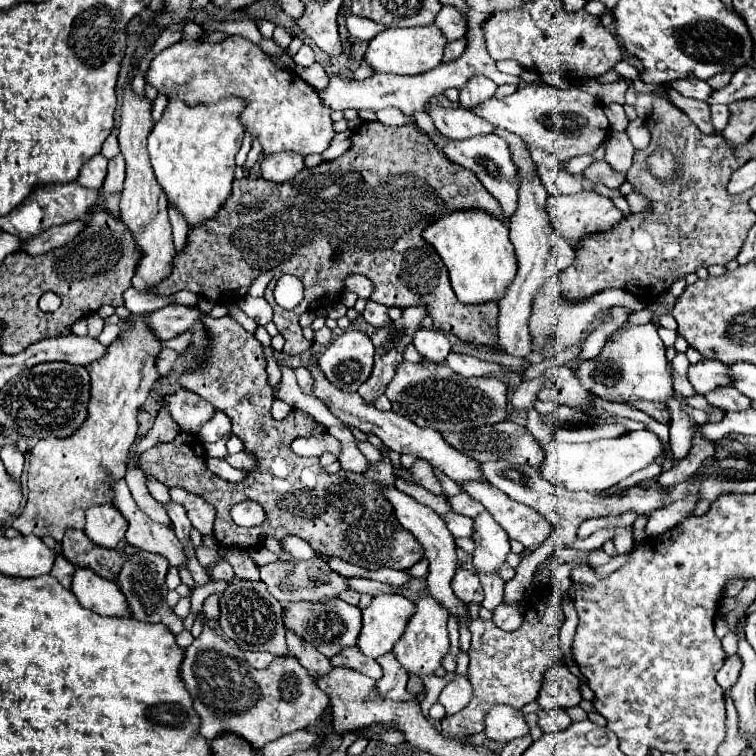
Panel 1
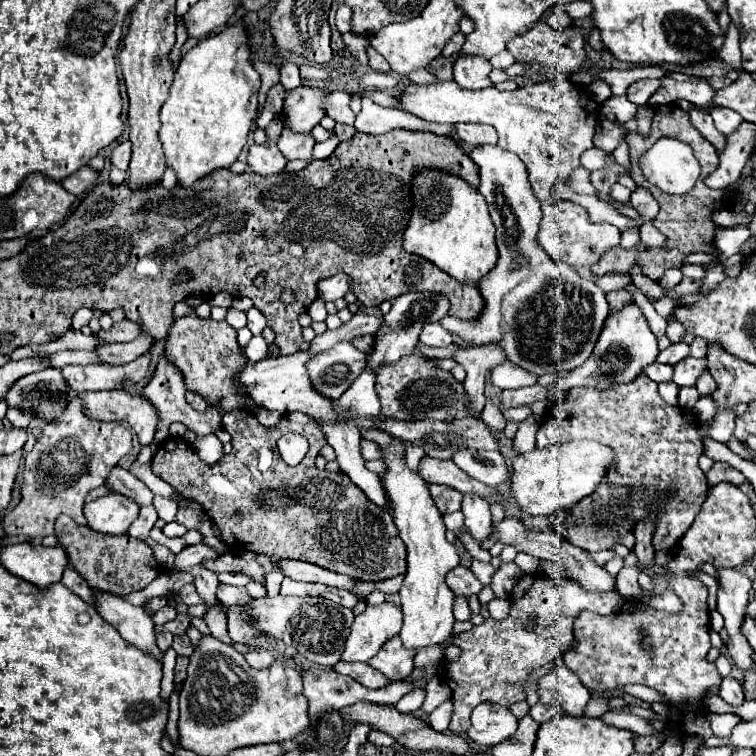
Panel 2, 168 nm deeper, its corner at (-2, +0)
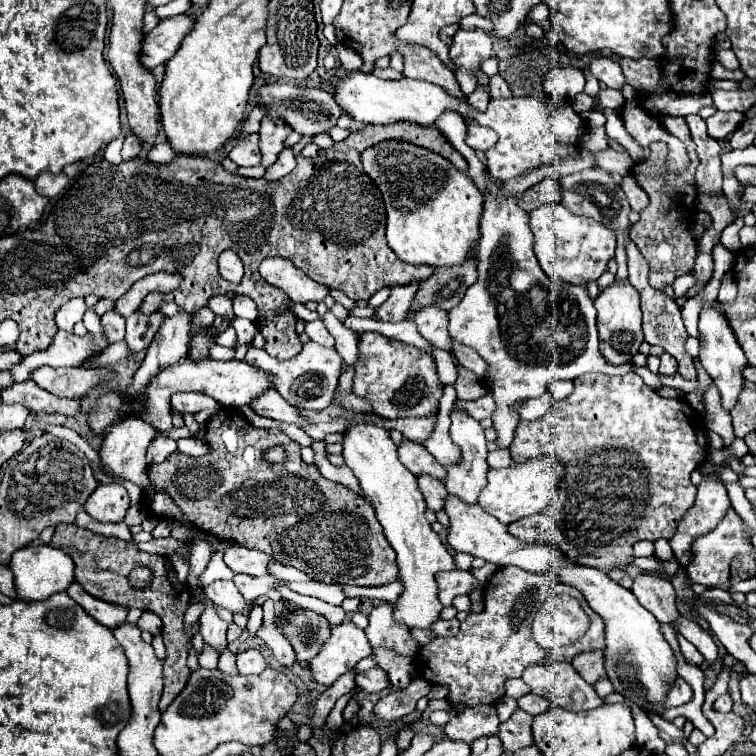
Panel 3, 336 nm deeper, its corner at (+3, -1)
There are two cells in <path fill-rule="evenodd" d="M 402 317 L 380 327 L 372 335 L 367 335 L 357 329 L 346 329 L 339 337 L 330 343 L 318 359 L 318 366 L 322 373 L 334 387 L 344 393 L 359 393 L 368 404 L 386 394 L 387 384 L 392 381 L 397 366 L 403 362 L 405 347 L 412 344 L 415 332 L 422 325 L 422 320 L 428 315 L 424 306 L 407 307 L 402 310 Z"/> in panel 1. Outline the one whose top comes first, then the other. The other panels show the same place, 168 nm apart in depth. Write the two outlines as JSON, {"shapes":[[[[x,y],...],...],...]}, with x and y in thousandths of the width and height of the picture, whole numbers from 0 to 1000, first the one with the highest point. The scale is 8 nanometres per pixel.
{"shapes":[[[[561,405],[538,406],[532,410],[532,419],[524,425],[515,426],[509,433],[503,433],[496,440],[489,443],[496,456],[496,479],[488,501],[475,511],[475,524],[487,534],[495,536],[495,530],[503,524],[511,521],[512,508],[519,504],[520,495],[524,493],[525,484],[533,479],[533,467],[536,459],[545,455],[549,439],[558,430],[558,423],[566,417],[566,410]]],[[[458,435],[437,454],[421,475],[426,493],[455,520],[474,517],[493,489],[496,456],[485,440]]]]}

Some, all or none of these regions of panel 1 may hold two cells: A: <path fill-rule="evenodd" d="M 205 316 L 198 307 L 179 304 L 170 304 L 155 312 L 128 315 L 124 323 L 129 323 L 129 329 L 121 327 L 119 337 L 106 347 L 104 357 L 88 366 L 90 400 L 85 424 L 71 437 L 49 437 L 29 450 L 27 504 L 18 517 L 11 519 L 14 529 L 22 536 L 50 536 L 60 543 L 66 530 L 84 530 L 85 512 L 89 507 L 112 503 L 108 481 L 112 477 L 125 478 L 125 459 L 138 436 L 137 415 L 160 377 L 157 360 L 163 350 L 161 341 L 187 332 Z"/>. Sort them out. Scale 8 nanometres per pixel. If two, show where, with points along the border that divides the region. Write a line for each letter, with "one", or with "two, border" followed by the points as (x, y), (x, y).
A: two, border (152, 312), (147, 317), (147, 322), (161, 340)

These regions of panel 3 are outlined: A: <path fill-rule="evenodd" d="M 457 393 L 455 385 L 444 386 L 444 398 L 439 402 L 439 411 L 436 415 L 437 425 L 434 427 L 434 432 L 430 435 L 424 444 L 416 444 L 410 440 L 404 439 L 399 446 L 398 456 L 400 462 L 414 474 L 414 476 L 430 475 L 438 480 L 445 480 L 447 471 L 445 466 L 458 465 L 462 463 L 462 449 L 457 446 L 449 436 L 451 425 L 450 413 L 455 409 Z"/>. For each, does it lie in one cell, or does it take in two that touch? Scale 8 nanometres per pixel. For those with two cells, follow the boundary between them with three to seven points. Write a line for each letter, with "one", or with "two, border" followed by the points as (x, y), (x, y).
A: two, border (423, 444), (433, 456), (444, 467)

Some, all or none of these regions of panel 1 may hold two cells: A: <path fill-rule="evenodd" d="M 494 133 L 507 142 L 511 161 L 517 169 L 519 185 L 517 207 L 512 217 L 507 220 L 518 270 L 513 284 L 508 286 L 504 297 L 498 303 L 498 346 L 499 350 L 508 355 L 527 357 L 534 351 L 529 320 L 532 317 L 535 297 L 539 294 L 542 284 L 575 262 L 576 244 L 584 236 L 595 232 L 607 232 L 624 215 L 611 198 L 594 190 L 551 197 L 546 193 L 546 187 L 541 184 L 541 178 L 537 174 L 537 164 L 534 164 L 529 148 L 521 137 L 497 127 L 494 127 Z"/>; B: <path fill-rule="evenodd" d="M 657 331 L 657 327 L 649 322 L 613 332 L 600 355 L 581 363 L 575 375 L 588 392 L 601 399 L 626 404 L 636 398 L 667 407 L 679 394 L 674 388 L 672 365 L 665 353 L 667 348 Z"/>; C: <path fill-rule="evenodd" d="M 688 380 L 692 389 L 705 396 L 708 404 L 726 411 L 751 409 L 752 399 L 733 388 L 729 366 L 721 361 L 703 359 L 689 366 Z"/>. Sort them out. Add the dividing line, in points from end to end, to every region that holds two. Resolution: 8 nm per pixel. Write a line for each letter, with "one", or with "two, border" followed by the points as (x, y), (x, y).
A: two, border (549, 195), (545, 202), (545, 211), (549, 223), (560, 236), (575, 248)
B: one
C: two, border (731, 386), (720, 385), (703, 394)

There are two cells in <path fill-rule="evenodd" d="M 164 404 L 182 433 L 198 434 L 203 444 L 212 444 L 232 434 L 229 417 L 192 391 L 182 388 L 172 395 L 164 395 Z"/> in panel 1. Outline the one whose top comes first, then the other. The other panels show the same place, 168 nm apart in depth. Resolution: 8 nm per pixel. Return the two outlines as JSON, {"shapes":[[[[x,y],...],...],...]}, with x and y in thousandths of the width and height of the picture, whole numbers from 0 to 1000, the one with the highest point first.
{"shapes":[[[[241,513],[228,522],[217,522],[217,534],[221,536],[225,550],[234,558],[243,574],[262,574],[266,563],[271,562],[274,557],[278,557],[278,553],[283,552],[286,545],[286,541],[275,530],[270,530],[266,524],[261,524],[245,513]]],[[[286,544],[283,552],[262,569],[262,577],[269,587],[280,587],[295,581],[298,575],[306,574],[307,560],[304,560],[303,552],[291,544]]]]}

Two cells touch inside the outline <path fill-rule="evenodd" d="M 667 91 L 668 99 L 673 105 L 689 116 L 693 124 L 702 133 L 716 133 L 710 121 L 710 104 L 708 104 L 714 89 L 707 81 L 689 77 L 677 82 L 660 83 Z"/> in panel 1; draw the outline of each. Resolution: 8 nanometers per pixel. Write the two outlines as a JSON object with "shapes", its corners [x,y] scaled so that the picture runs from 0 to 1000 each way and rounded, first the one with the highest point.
{"shapes":[[[[911,102],[896,108],[886,108],[888,115],[898,120],[905,128],[925,134],[937,135],[944,118],[938,114],[935,107]]],[[[873,110],[873,112],[882,120],[881,128],[888,132],[890,139],[894,139],[897,144],[901,144],[903,149],[909,151],[911,157],[917,160],[917,164],[929,176],[938,179],[947,176],[939,160],[939,138],[937,135],[905,128],[898,120],[890,118],[886,110]]]]}

